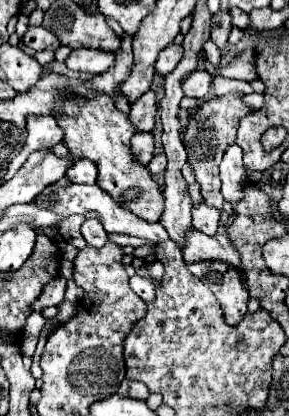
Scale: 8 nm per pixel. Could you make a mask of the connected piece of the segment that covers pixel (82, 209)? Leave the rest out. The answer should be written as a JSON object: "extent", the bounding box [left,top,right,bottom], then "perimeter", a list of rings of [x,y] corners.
{"extent":[47,183,169,241],"perimeter":[[[71,183],[69,187],[59,187],[59,189],[55,189],[55,193],[51,193],[47,203],[49,203],[49,209],[61,217],[83,215],[87,219],[91,219],[91,217],[99,219],[107,233],[127,233],[127,235],[135,235],[135,237],[143,237],[143,239],[151,239],[151,241],[167,241],[169,239],[169,235],[161,223],[147,223],[147,221],[139,219],[129,209],[123,209],[121,205],[117,205],[113,201],[113,197],[109,193],[105,193],[99,185]]]}

